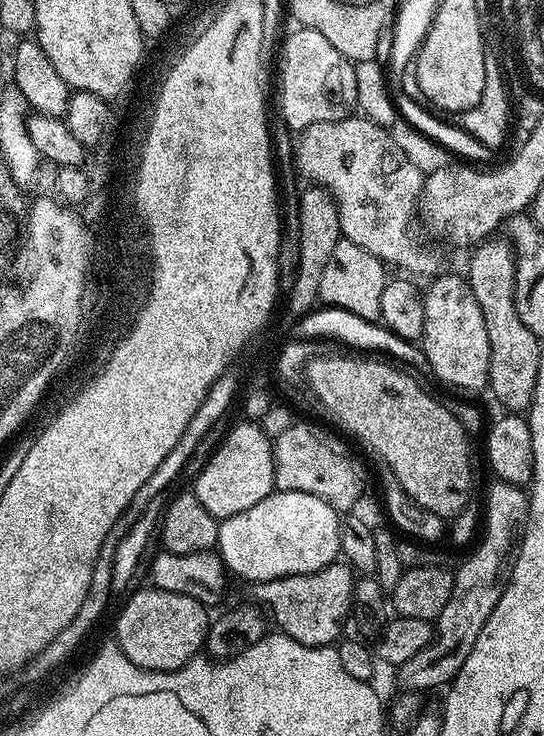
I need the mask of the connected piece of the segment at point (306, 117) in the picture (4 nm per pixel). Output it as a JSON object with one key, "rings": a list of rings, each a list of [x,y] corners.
{"rings":[[[303,26],[295,29],[284,40],[284,49],[280,52],[280,112],[284,120],[295,130],[303,130],[318,122],[344,120],[357,111],[356,64],[345,58],[318,30]]]}

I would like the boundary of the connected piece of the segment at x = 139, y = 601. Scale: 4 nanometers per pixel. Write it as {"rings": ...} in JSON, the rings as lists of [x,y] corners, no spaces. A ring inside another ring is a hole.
{"rings":[[[147,586],[128,600],[116,620],[115,643],[134,662],[151,672],[178,670],[205,647],[210,623],[209,609],[186,594],[174,594]]]}

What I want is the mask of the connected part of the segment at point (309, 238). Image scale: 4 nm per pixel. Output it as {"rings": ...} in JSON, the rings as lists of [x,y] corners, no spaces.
{"rings":[[[308,186],[299,193],[300,238],[298,241],[298,259],[295,261],[292,293],[288,296],[288,304],[296,314],[302,314],[313,302],[313,296],[319,296],[318,286],[322,282],[322,273],[326,271],[326,262],[334,246],[342,239],[338,206],[334,197],[324,188]]]}

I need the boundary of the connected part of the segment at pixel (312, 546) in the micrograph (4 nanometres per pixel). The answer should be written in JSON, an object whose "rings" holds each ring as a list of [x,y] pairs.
{"rings":[[[274,490],[258,506],[219,521],[216,548],[233,577],[263,582],[284,576],[308,576],[341,555],[340,522],[337,512],[322,498],[314,498],[314,494]]]}

